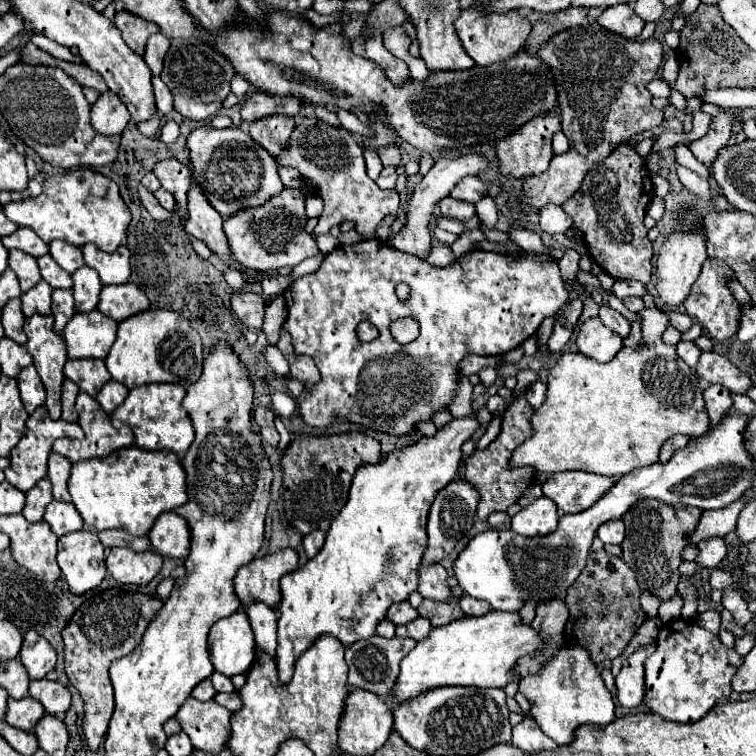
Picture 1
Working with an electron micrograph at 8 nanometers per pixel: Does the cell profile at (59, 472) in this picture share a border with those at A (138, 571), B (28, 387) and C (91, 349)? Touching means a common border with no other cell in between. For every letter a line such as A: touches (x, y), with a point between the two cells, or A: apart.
A: apart
B: apart
C: apart

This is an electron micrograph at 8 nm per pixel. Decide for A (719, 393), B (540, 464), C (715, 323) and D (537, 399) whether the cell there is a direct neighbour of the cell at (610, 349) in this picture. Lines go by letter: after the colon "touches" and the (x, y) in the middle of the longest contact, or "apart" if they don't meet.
A: apart
B: touches (597, 360)
C: apart
D: apart

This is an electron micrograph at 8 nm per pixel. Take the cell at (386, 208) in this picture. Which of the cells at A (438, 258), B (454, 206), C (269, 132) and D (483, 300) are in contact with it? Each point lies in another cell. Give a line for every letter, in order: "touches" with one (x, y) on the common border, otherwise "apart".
A: apart
B: apart
C: touches (287, 142)
D: touches (369, 238)

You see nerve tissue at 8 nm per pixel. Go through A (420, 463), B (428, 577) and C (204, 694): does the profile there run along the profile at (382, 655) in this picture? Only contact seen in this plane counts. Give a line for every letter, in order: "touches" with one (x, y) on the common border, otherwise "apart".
A: touches (360, 639)
B: apart
C: apart

